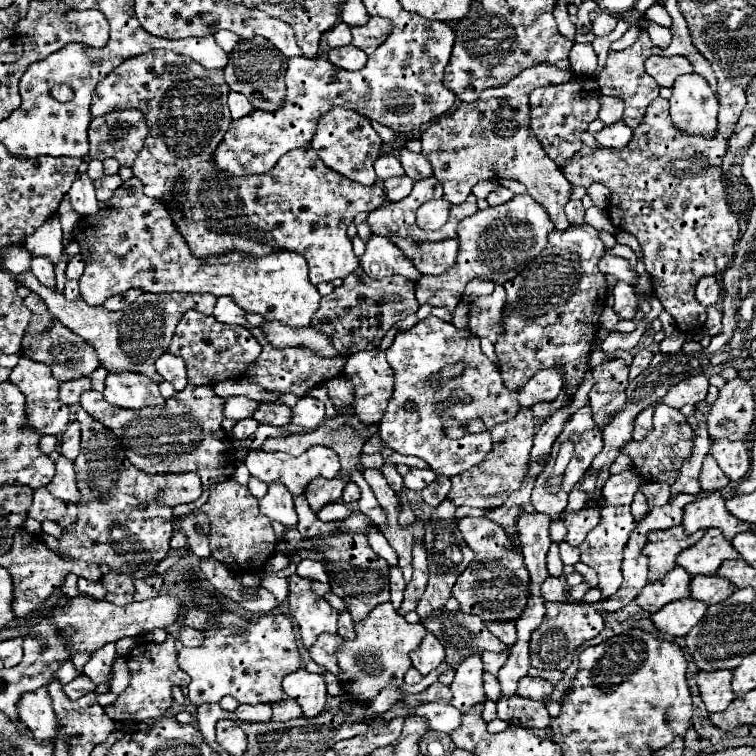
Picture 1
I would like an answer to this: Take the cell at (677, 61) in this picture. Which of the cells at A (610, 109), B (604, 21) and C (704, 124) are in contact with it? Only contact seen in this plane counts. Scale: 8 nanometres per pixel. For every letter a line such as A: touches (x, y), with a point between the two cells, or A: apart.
A: apart
B: apart
C: touches (680, 74)

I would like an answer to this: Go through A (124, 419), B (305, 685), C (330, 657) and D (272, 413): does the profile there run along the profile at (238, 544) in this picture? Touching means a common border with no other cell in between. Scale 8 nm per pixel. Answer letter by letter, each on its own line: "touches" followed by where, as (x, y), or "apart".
A: touches (213, 484)
B: apart
C: apart
D: apart

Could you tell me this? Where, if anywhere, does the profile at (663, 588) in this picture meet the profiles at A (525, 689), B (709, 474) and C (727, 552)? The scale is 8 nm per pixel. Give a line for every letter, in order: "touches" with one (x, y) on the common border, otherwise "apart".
A: apart
B: apart
C: touches (685, 569)

